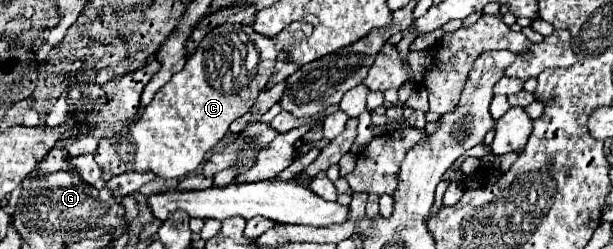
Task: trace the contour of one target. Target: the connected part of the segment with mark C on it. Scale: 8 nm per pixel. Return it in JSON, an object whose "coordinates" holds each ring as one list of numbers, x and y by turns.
{"coordinates":[[223,24,213,28,193,56,187,58,185,68,155,94,153,102,143,110,139,122,131,124,127,130,121,130,109,140,101,140,95,162,99,164,103,178,111,178,125,172,153,172,159,178,183,178,189,172,195,172,203,162,203,156,227,134,229,124,239,116,247,114,255,104,259,92,267,86,273,66,277,60,277,38,267,38,255,34,253,26]]}

